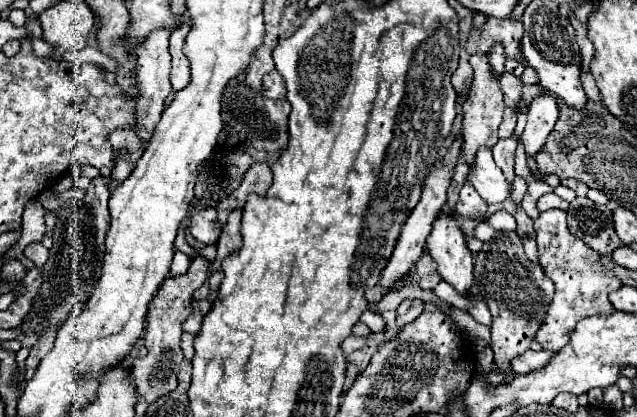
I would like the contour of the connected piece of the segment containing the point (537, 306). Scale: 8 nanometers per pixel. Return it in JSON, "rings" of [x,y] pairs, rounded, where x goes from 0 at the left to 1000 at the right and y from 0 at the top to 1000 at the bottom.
{"rings":[[[779,556],[772,576],[760,580],[744,628],[744,681],[772,753],[772,839],[785,892],[769,897],[769,916],[779,926],[779,916],[791,916],[791,892],[801,892],[797,868],[838,820],[838,801],[867,724],[870,686],[851,638],[826,619],[810,556]]]}

